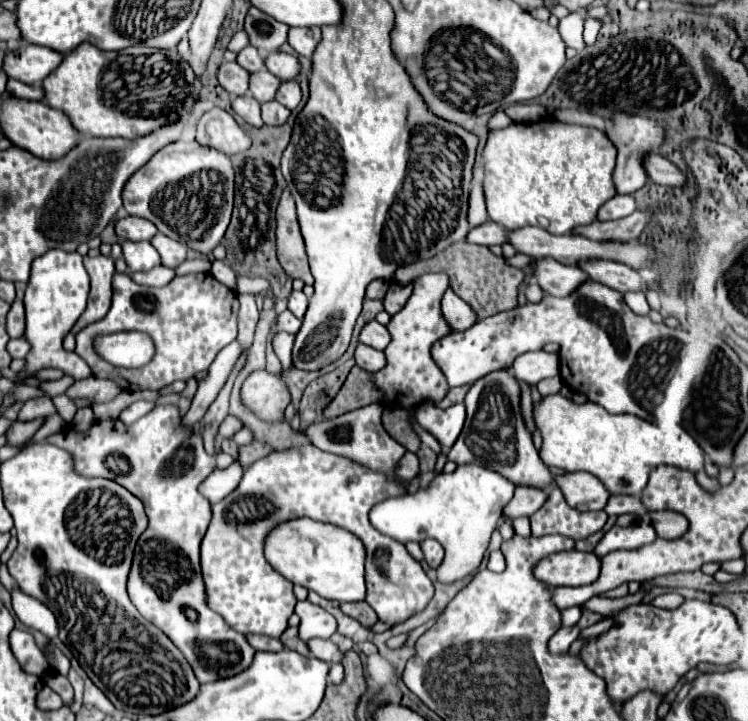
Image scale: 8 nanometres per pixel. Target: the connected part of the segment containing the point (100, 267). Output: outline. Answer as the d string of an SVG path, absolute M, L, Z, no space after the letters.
M85 256L85 268L91 276L91 294L87 310L73 326L73 334L91 322L101 320L111 308L111 278L115 274L115 262L111 256Z

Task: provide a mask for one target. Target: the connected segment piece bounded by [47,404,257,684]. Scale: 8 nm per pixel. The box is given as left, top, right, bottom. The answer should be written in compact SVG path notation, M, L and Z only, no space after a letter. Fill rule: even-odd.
M159 404L135 426L125 426L121 420L99 420L91 426L89 438L47 438L47 442L71 452L79 474L111 478L145 504L149 526L135 548L129 598L185 654L199 682L207 684L247 670L257 650L243 634L231 630L221 614L207 606L201 576L199 546L211 520L211 504L199 492L199 484L215 470L211 456L203 448L201 432L193 436L193 428L183 426L177 406ZM111 454L121 456L125 462L111 470L107 464Z

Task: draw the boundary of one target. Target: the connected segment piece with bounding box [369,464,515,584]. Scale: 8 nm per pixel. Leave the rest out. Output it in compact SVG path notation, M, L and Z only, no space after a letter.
M463 464L457 466L453 474L441 472L429 488L421 488L417 494L405 494L379 502L373 506L369 518L381 534L387 534L403 544L411 540L421 542L425 538L439 540L445 548L445 560L437 570L437 580L449 584L473 574L479 568L495 524L507 502L513 498L513 490L515 484L507 482L501 474L495 474L495 470Z

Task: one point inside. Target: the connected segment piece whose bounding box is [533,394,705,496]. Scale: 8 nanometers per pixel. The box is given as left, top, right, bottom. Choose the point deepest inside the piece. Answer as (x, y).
(621, 451)

